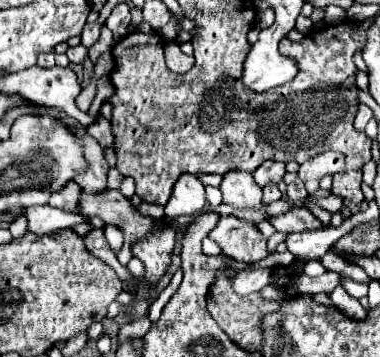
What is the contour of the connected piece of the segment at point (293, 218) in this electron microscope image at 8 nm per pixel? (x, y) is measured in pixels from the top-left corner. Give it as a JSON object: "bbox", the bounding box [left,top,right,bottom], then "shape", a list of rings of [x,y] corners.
{"bbox":[269,207,324,233],"shape":[[[293,207],[283,215],[269,217],[269,223],[275,227],[275,231],[285,231],[285,233],[324,227],[317,217],[313,217],[313,213],[307,207]]]}

